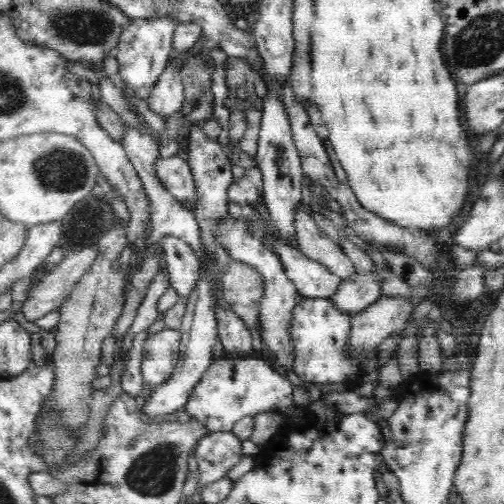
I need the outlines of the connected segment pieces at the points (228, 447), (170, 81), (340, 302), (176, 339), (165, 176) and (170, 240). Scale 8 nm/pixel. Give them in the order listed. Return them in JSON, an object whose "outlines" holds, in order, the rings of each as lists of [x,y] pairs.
{"outlines":[[[[211,432],[194,448],[200,486],[226,477],[226,472],[240,461],[246,443],[232,432]]],[[[169,62],[160,75],[159,81],[151,90],[148,103],[152,112],[159,114],[163,120],[170,118],[176,112],[181,112],[184,104],[183,84],[180,66],[175,62]]],[[[355,272],[351,277],[346,277],[329,298],[338,309],[354,316],[357,312],[367,309],[382,296],[380,284],[382,284],[382,277],[378,273]]],[[[165,328],[146,338],[142,350],[141,374],[150,390],[171,378],[180,359],[180,330]]],[[[178,155],[159,158],[156,169],[156,176],[160,177],[158,181],[162,181],[177,201],[188,202],[192,209],[196,208],[196,185],[186,160]]],[[[163,236],[156,246],[164,250],[171,286],[174,287],[180,299],[186,300],[199,277],[199,260],[195,257],[190,245],[175,236]]]]}

